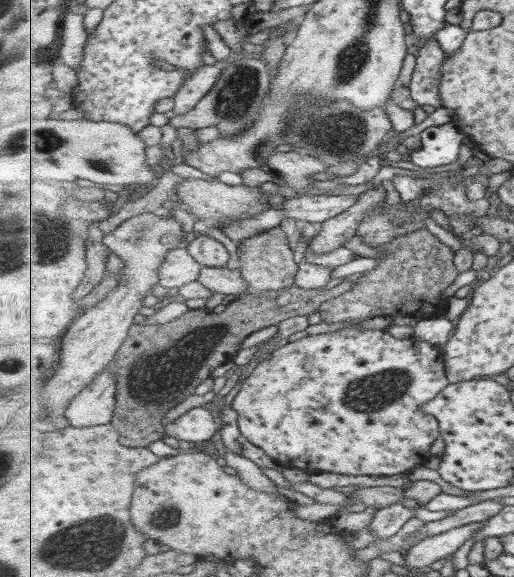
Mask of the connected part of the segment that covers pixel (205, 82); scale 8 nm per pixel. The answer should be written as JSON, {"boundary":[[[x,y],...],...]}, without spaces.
{"boundary":[[[220,64],[205,65],[201,67],[201,71],[193,72],[185,83],[185,89],[181,89],[181,93],[174,98],[176,104],[173,110],[176,114],[185,116],[193,111],[217,87],[221,77],[223,77],[223,66]]]}

